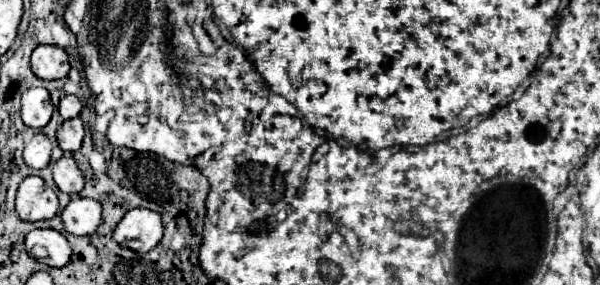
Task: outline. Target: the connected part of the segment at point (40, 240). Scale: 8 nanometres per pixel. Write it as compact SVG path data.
M33 230L31 234L27 234L25 244L27 244L27 250L31 250L33 246L43 246L49 252L49 258L41 262L53 268L63 268L65 264L71 262L71 256L73 256L71 244L57 230Z

